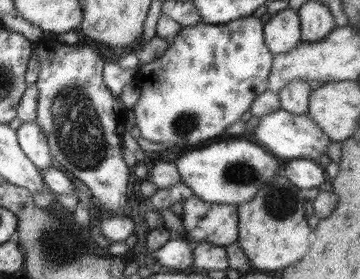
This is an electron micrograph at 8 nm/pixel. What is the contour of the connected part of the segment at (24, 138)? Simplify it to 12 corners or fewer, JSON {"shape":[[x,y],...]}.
{"shape":[[37,122],[16,133],[23,153],[38,169],[53,167],[47,136]]}

